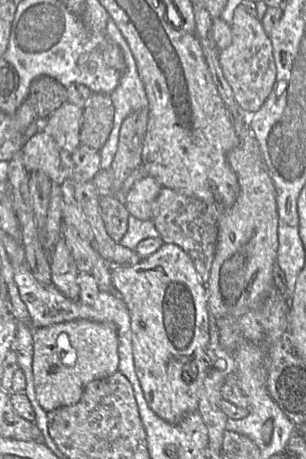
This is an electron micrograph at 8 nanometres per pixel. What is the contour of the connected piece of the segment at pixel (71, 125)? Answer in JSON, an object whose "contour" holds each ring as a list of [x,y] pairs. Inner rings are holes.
{"contour":[[[66,102],[41,122],[41,130],[52,136],[63,150],[71,154],[81,145],[79,133],[82,115],[82,108]]]}

